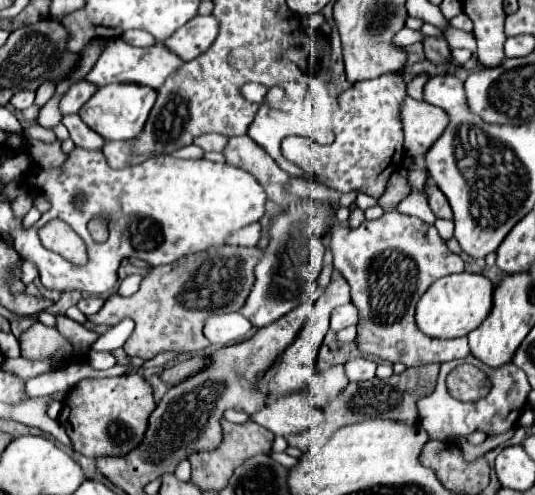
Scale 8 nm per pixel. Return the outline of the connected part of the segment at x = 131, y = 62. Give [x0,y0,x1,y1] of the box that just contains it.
[87,38,183,90]

